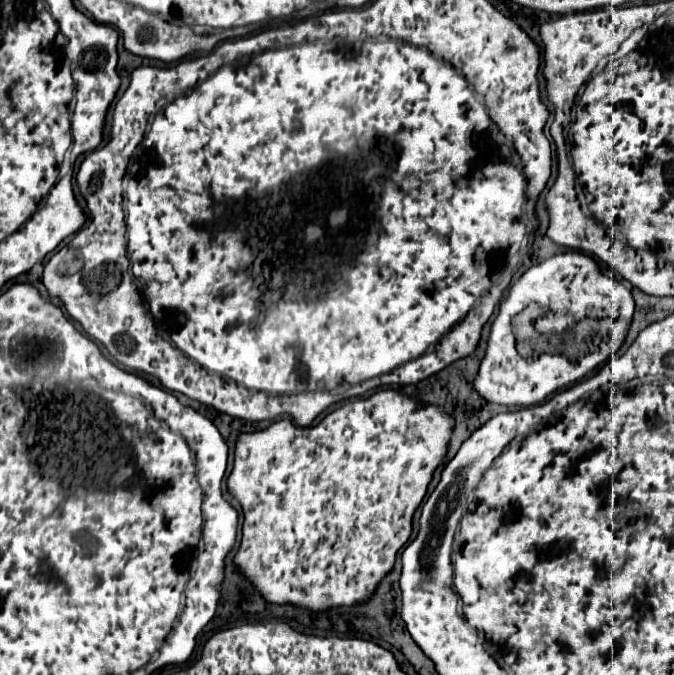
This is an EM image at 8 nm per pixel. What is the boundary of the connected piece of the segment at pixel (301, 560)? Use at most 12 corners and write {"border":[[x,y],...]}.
{"border":[[392,389],[236,441],[234,563],[362,603],[450,419]]}

